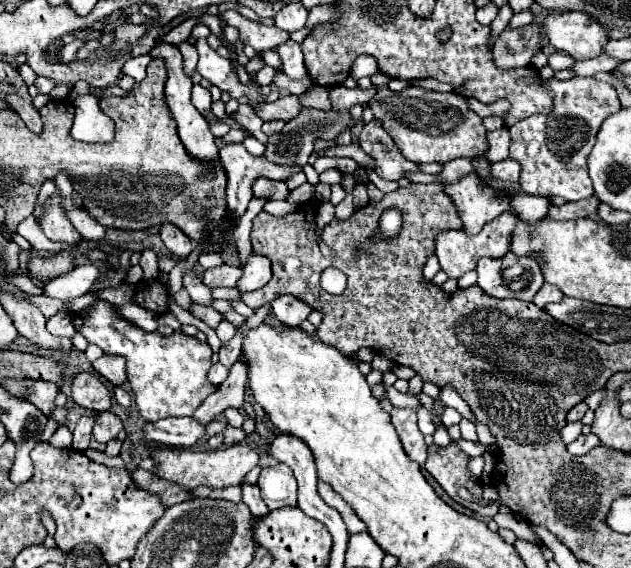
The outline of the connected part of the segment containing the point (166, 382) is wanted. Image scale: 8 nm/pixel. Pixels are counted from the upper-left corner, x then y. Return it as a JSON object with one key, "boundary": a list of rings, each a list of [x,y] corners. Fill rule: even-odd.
{"boundary":[[[104,301],[92,303],[90,317],[78,331],[104,353],[126,357],[128,383],[132,387],[138,411],[146,421],[158,421],[164,417],[190,417],[196,407],[212,391],[216,391],[216,387],[206,377],[208,369],[212,367],[212,349],[208,343],[200,343],[198,339],[182,333],[172,333],[170,337],[146,333],[120,319],[114,313],[114,307]]]}

